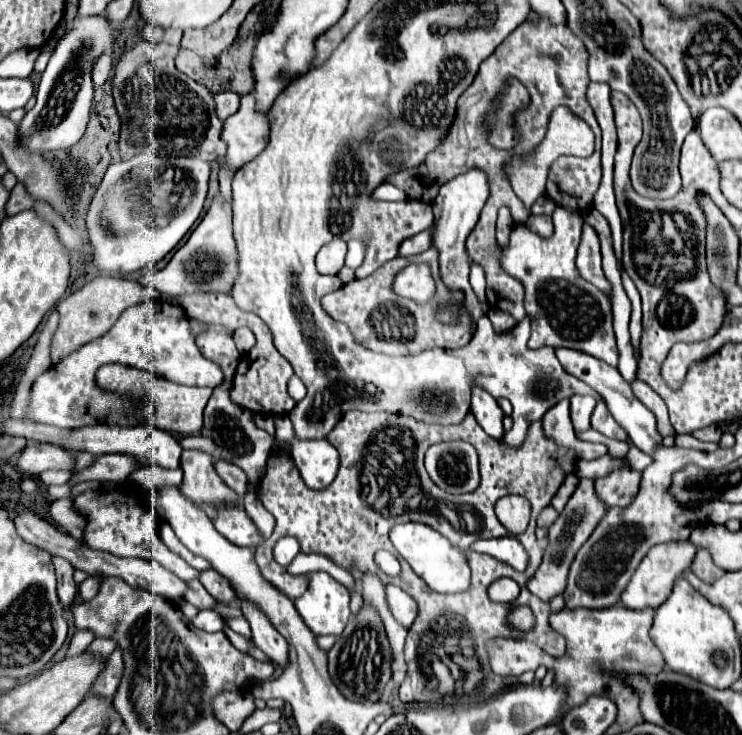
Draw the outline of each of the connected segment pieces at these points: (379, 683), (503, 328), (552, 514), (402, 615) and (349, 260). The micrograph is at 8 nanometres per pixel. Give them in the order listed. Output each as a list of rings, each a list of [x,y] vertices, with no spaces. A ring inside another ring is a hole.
[[[363,606],[329,650],[329,674],[341,694],[353,702],[377,702],[383,694],[391,678],[391,652],[381,618],[373,608]]]
[[[489,310],[489,320],[491,320],[495,332],[509,332],[515,326],[513,316],[509,316],[507,312],[501,312],[501,310]]]
[[[547,506],[547,508],[543,508],[541,516],[537,518],[537,526],[539,526],[539,528],[547,528],[547,526],[551,526],[551,524],[555,522],[557,516],[559,516],[557,510],[555,510],[553,506]]]
[[[387,586],[385,588],[385,598],[387,598],[387,604],[389,604],[389,610],[393,614],[393,618],[409,628],[417,616],[417,606],[413,604],[413,598],[409,594],[405,594],[399,586]]]
[[[350,240],[347,242],[348,251],[345,258],[345,266],[357,269],[363,262],[365,257],[365,248],[359,240]]]

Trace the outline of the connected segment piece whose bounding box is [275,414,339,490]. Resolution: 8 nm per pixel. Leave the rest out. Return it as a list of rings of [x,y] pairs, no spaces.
[[[275,416],[275,438],[289,444],[291,456],[305,480],[313,490],[327,488],[337,474],[339,456],[327,440],[301,440],[295,436],[289,416]]]

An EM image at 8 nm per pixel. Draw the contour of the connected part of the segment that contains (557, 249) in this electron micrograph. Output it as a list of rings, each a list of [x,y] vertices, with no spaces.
[[[557,204],[552,220],[554,233],[551,238],[541,238],[535,232],[529,232],[525,224],[513,224],[509,244],[499,252],[503,272],[519,280],[525,288],[523,304],[531,320],[529,348],[573,348],[617,366],[619,356],[613,334],[611,302],[601,290],[583,280],[575,266],[583,216]]]

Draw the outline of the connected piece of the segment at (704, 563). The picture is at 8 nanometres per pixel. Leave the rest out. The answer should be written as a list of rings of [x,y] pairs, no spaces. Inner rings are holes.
[[[699,550],[699,552],[697,552],[697,556],[695,556],[693,564],[691,564],[691,570],[693,570],[693,574],[695,574],[697,578],[701,578],[703,582],[713,582],[713,580],[717,580],[717,578],[721,578],[721,576],[725,574],[725,570],[717,568],[717,566],[713,564],[709,552],[705,552],[705,550]]]

